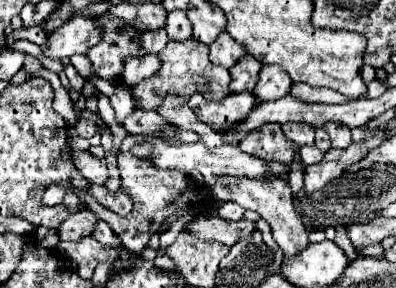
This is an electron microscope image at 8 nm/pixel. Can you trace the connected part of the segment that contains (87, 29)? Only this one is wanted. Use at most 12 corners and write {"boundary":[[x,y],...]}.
{"boundary":[[73,17],[49,33],[53,61],[85,55],[99,41],[95,19]]}

